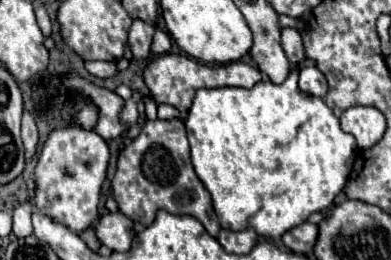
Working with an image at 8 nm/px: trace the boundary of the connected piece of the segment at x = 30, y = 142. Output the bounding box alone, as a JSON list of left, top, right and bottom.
[22,112,38,160]

